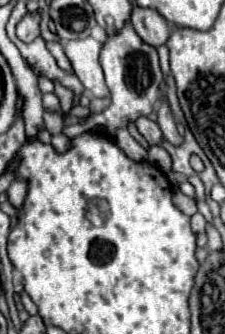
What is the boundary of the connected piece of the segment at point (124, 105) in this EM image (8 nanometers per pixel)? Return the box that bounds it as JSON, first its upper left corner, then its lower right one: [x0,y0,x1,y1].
[63,23,161,137]

